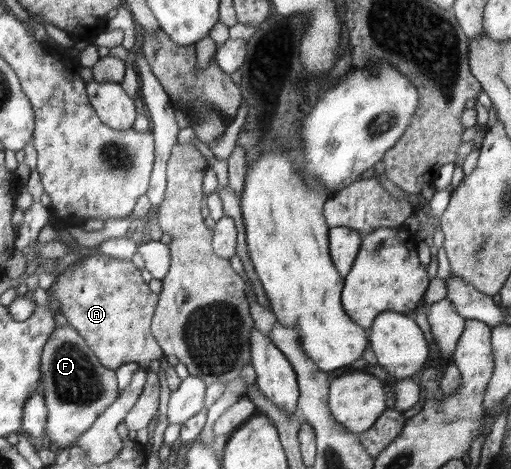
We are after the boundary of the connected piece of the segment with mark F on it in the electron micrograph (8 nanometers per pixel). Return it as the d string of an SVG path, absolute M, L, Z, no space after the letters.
M70 325L54 329L44 344L40 363L48 409L46 435L61 450L72 446L118 397L117 377L114 371L100 365L96 354Z

